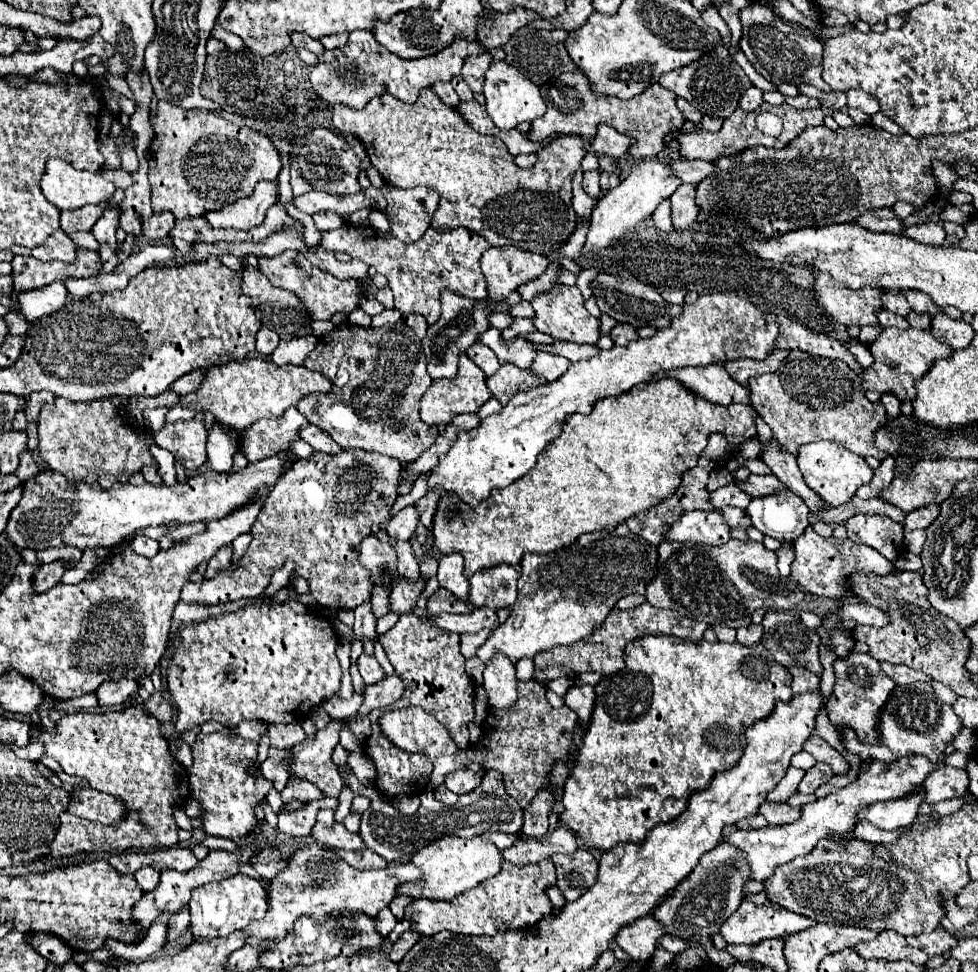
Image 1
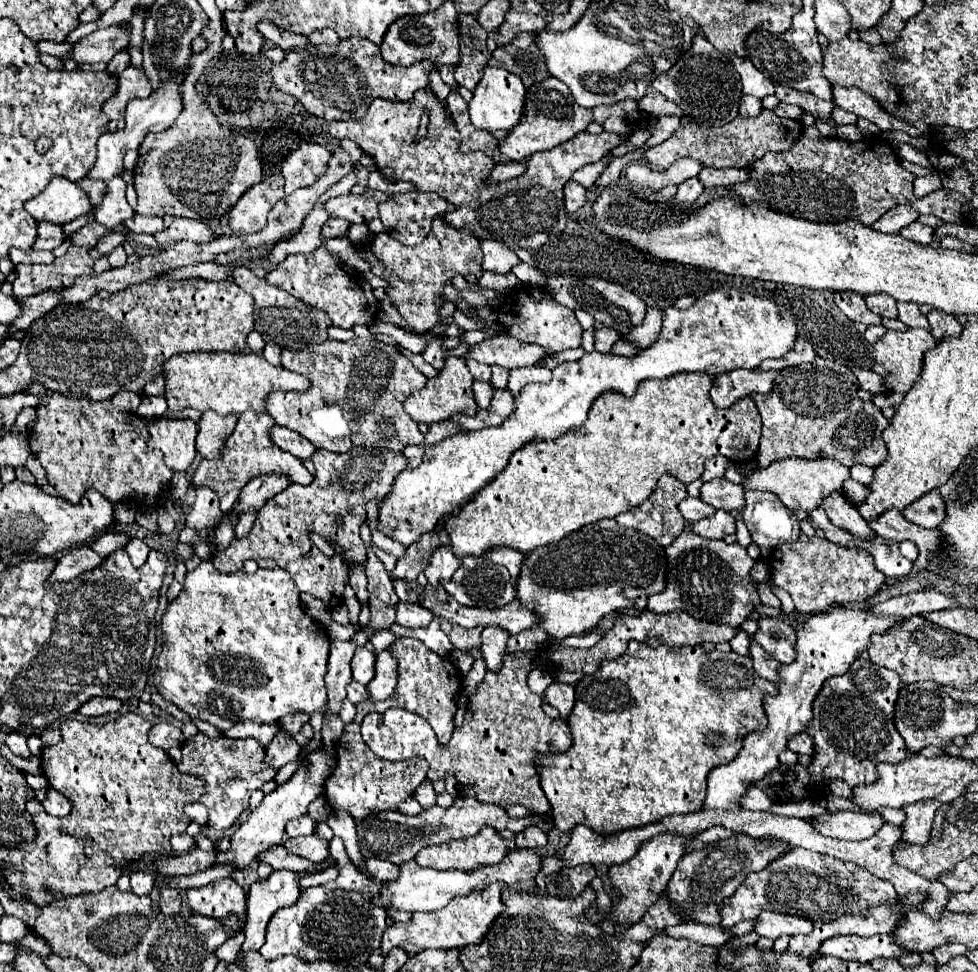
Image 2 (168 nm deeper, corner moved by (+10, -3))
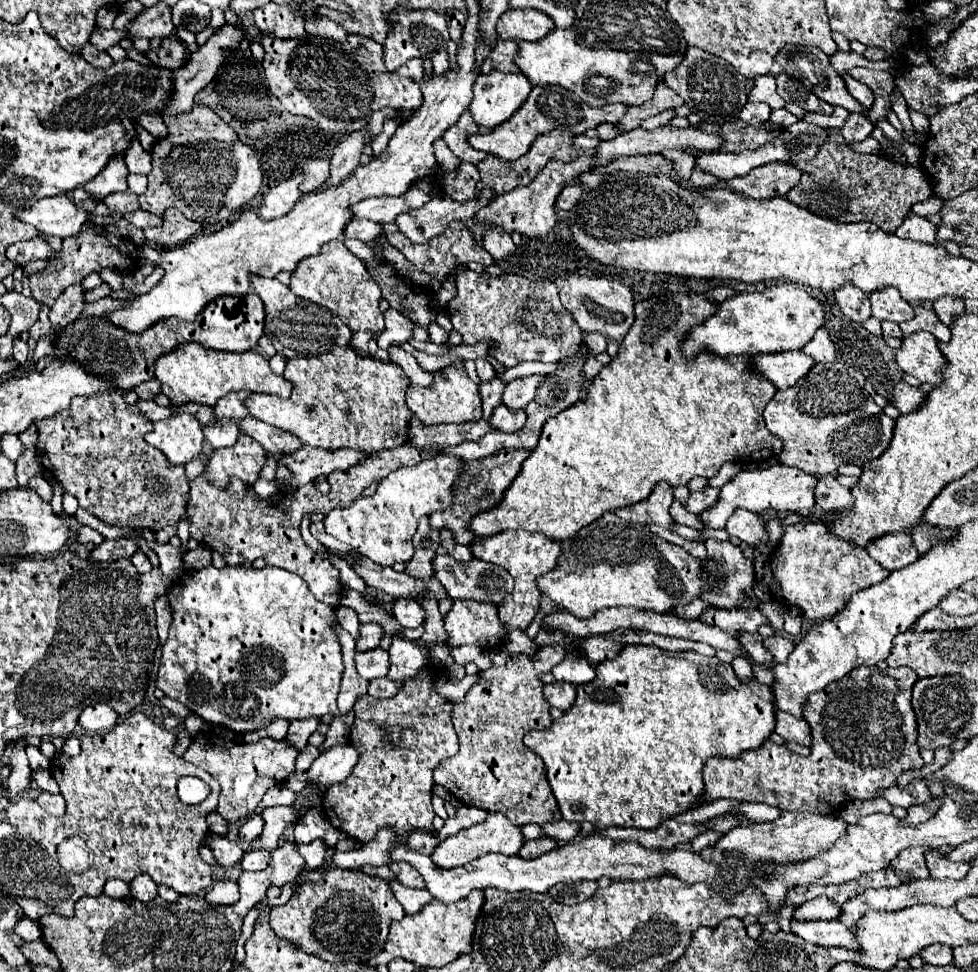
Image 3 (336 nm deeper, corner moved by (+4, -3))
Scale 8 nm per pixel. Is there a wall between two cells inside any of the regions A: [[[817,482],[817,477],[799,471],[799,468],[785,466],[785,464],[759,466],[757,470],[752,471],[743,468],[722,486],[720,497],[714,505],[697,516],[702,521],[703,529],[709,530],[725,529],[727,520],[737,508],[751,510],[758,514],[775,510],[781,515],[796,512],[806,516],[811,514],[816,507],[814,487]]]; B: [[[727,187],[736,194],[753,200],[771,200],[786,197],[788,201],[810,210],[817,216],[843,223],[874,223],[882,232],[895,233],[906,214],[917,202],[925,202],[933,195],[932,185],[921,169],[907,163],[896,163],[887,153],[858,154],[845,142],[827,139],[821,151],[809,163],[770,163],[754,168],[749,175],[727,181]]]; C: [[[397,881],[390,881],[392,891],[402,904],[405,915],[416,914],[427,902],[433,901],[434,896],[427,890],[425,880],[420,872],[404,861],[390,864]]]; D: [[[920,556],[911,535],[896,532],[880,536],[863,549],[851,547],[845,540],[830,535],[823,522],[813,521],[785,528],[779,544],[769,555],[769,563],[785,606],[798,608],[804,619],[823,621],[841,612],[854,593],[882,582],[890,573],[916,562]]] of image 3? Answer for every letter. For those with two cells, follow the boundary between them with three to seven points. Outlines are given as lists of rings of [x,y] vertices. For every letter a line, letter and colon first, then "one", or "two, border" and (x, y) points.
A: one
B: two, border (794, 165), (801, 170), (800, 182), (784, 196)
C: two, border (396, 881), (409, 887), (425, 888)
D: two, border (865, 548), (865, 551), (872, 558), (891, 572)

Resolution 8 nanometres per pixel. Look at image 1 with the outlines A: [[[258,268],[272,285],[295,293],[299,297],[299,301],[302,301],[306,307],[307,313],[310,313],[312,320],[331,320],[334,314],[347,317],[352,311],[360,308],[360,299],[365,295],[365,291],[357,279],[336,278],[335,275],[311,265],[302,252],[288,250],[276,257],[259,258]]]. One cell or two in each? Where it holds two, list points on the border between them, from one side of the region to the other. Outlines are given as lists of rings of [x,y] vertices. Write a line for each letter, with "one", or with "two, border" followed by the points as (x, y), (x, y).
A: one

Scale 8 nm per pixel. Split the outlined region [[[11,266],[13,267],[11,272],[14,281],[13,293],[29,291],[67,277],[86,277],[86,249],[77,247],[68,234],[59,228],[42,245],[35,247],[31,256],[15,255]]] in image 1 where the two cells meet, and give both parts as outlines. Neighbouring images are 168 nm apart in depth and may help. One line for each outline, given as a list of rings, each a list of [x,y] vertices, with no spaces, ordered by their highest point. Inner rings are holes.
[[[60,228],[42,245],[35,247],[31,254],[31,257],[39,261],[63,261],[64,263],[72,263],[76,256],[76,244]]]
[[[77,247],[77,256],[72,263],[64,263],[63,261],[44,262],[31,256],[15,255],[11,266],[13,267],[11,272],[11,278],[14,281],[13,293],[29,291],[29,289],[44,287],[54,283],[54,281],[61,281],[67,277],[86,277],[86,249],[84,247]]]

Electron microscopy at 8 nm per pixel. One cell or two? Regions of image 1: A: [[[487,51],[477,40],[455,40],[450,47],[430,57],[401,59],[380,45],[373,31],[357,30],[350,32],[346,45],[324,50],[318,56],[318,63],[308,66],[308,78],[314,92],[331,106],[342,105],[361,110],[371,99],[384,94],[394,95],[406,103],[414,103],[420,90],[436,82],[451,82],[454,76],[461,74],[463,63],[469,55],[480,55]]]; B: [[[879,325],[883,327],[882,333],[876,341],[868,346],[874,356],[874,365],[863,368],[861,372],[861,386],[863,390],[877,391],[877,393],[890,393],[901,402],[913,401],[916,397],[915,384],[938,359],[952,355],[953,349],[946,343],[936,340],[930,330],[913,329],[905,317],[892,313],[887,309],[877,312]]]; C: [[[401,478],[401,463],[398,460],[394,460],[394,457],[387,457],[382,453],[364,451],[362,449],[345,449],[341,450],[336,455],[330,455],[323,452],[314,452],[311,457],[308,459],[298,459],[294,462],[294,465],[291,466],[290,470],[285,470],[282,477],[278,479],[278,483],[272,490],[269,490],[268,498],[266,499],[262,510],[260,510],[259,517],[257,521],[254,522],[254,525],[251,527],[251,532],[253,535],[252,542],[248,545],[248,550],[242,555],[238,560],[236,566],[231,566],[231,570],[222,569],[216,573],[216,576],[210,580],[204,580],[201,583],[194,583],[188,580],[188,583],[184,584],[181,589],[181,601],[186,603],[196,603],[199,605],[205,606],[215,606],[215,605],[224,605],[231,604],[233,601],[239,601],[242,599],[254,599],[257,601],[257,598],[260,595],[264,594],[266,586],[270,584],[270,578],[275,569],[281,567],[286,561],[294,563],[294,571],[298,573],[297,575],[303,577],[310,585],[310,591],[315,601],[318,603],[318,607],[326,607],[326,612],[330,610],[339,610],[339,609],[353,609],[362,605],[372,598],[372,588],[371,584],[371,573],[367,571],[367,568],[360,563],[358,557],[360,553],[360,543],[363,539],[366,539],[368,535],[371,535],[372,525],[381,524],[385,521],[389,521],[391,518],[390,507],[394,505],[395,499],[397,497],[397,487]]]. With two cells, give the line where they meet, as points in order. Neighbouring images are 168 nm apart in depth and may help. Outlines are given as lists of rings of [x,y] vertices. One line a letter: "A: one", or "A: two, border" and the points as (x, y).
A: one
B: two, border (909, 327), (900, 329), (895, 326), (886, 326), (883, 328)
C: one

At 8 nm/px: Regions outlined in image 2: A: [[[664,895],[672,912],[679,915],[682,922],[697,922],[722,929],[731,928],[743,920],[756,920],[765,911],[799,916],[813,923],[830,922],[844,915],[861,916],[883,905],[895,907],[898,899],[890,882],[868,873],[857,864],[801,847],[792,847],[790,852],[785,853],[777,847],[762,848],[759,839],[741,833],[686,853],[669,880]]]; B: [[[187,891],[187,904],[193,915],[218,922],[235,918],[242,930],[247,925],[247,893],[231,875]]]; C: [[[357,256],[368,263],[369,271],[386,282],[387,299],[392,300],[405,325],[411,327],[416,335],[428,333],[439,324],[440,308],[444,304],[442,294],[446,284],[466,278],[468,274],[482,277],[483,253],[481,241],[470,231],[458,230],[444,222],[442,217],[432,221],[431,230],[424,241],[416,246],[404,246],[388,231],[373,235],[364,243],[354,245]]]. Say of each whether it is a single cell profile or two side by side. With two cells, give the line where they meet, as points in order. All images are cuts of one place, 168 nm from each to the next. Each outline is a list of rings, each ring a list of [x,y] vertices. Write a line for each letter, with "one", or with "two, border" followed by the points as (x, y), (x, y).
A: two, border (782, 852), (762, 869), (752, 871), (722, 904), (719, 911), (721, 926)
B: one
C: one

